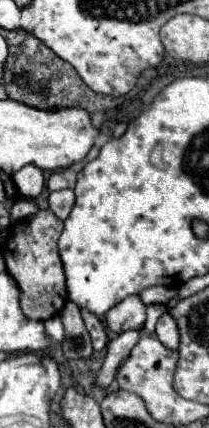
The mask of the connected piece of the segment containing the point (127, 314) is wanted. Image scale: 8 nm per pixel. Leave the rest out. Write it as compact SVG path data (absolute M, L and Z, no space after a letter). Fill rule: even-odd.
M128 296L124 302L116 304L106 314L106 324L116 334L126 330L142 330L146 320L146 306L138 296Z

